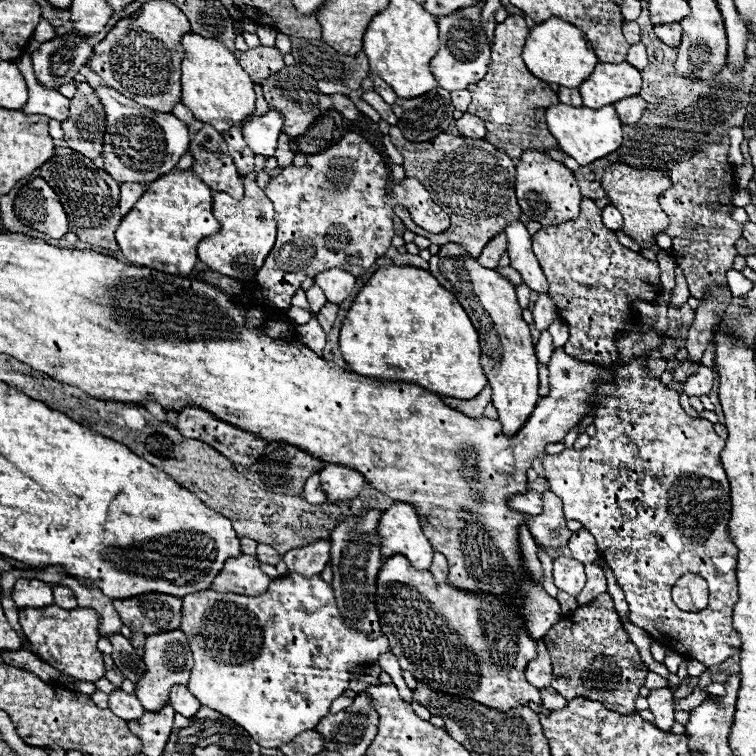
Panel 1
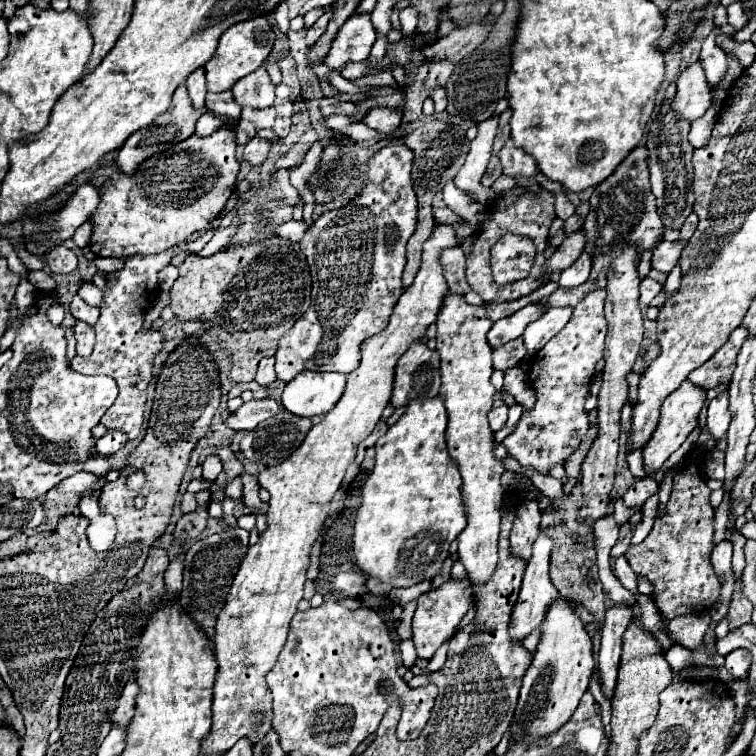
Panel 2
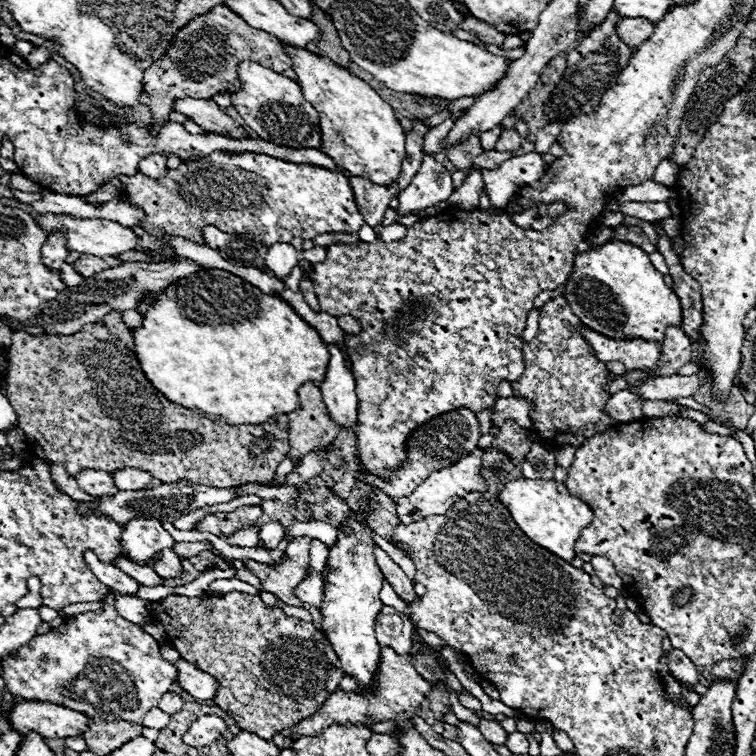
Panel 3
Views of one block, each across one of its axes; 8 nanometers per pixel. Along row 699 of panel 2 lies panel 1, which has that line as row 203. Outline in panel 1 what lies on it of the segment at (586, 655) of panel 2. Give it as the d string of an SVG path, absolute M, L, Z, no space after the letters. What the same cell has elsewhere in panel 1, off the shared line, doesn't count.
M526 150L516 166L516 196L522 212L542 226L556 226L580 216L580 186L564 164L552 160L548 154Z

